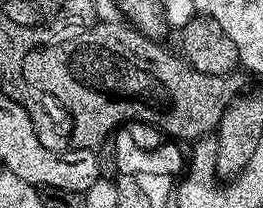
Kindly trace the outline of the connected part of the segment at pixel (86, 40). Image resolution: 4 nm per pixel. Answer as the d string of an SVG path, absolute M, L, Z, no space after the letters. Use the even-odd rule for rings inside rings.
M115 21L110 27L99 27L93 31L87 32L84 36L79 36L78 40L73 40L69 44L63 44L61 47L55 47L53 50L41 51L36 55L31 55L30 59L26 61L26 77L29 82L28 85L33 88L35 92L43 91L46 95L51 95L56 102L62 103L64 110L70 114L70 123L74 128L68 131L68 139L74 147L85 147L87 149L97 149L107 142L113 136L114 132L119 130L123 125L134 125L130 123L151 123L154 127L159 127L163 131L163 136L169 137L174 141L183 141L182 139L194 139L193 141L202 141L207 138L206 134L217 132L218 122L220 117L224 117L224 113L228 109L228 105L236 97L243 94L242 79L238 73L231 73L225 75L209 75L208 73L200 73L195 67L190 66L181 54L169 51L166 47L161 47L161 42L149 39L147 35L141 35L140 32L135 31L133 27L127 25L122 21Z

